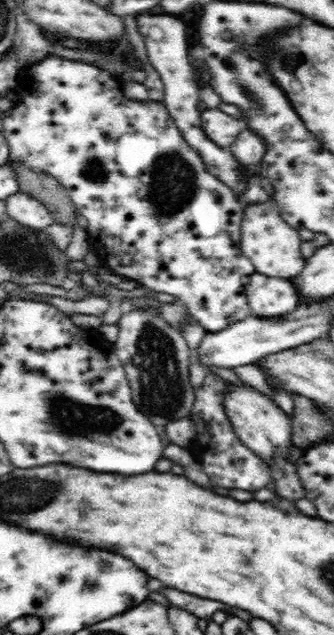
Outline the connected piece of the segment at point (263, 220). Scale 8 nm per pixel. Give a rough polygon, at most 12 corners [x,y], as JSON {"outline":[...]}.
{"outline":[[273,200],[247,203],[241,251],[255,273],[303,271],[299,231]]}

